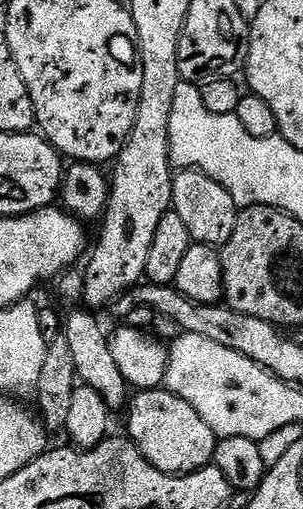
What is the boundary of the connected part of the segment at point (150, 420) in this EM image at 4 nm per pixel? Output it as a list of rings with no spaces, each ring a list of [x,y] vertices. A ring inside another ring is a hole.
[[[165,387],[148,389],[146,391],[135,391],[128,404],[130,417],[126,420],[126,428],[129,439],[134,441],[134,445],[140,450],[140,454],[156,470],[160,470],[169,476],[187,476],[190,472],[199,472],[201,468],[211,467],[214,463],[214,451],[218,445],[219,437],[214,435],[212,426],[184,402],[176,394],[172,394]]]

